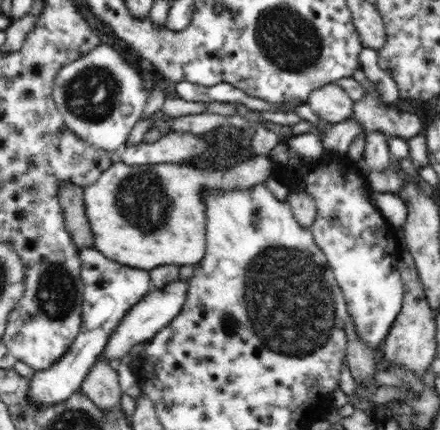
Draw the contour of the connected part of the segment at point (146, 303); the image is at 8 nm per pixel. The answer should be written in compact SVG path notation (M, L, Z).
M180 279L169 282L162 288L151 288L138 304L128 310L126 316L120 320L120 324L114 328L101 356L106 357L109 363L115 364L123 356L129 354L130 348L134 344L139 342L146 344L158 331L170 324L175 316L178 316L182 306L186 304L186 296L188 296L188 282L183 282Z

